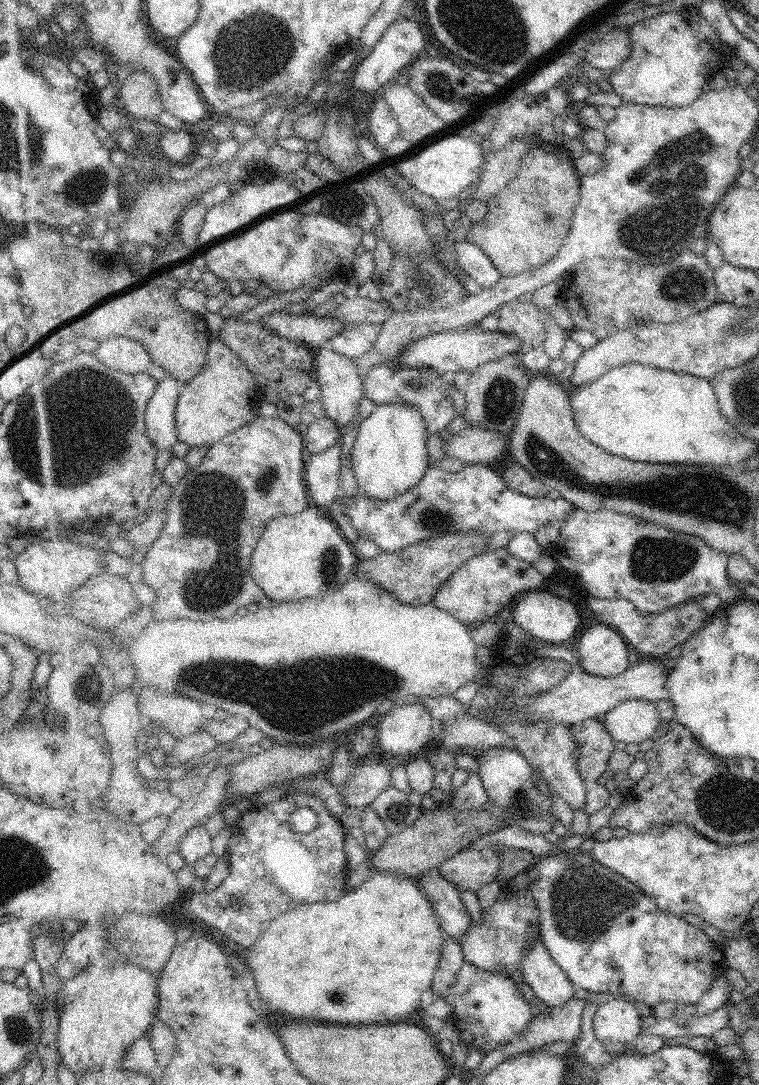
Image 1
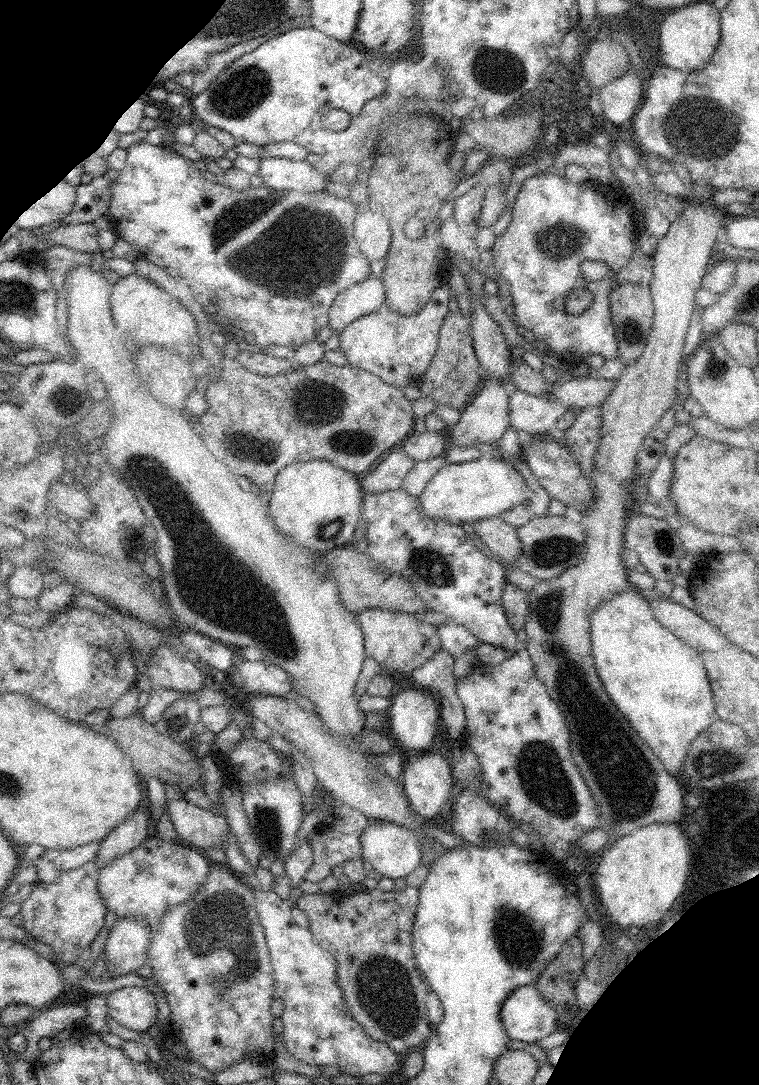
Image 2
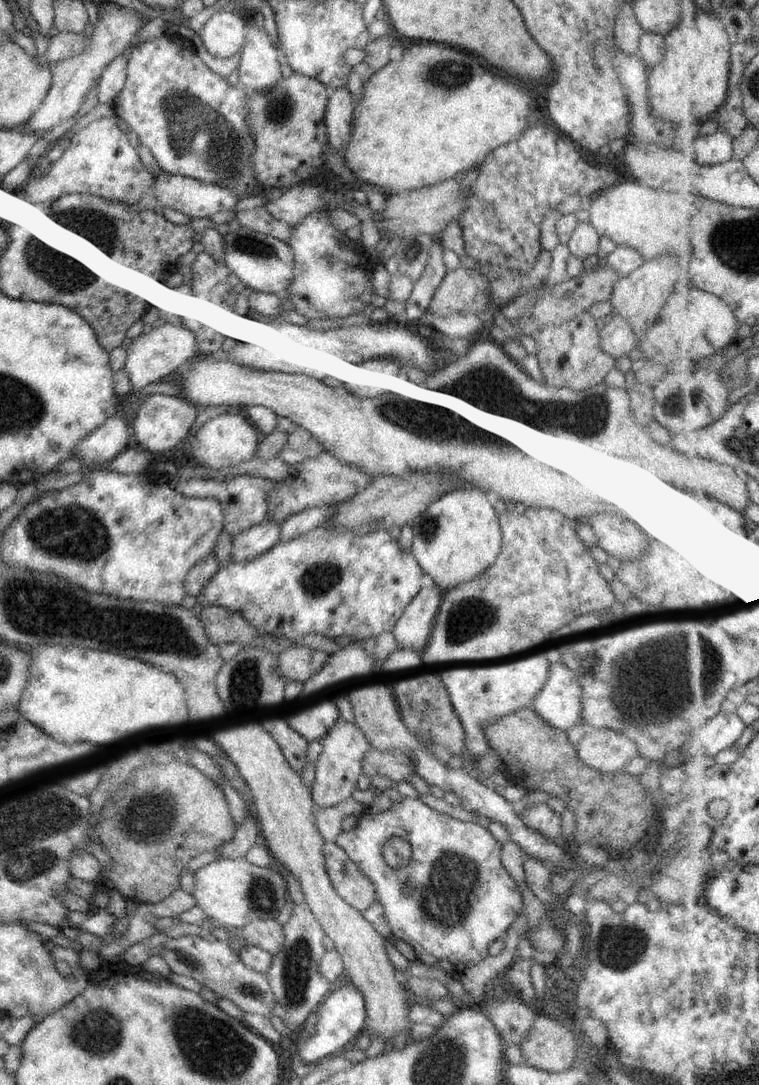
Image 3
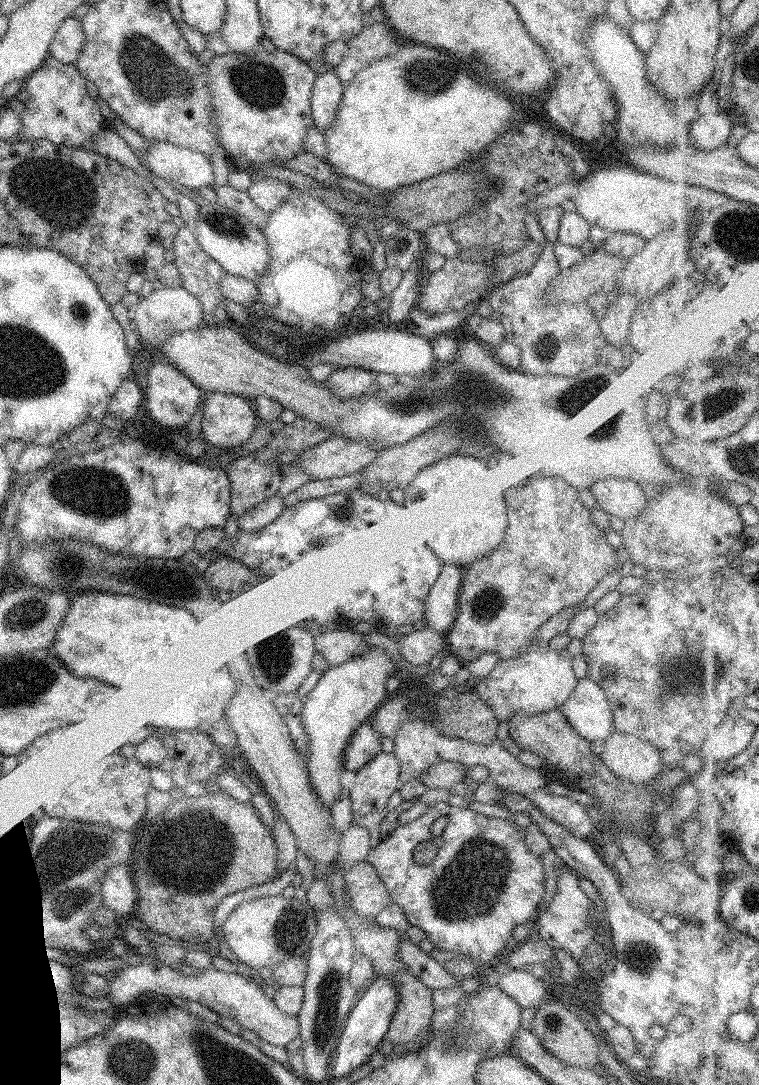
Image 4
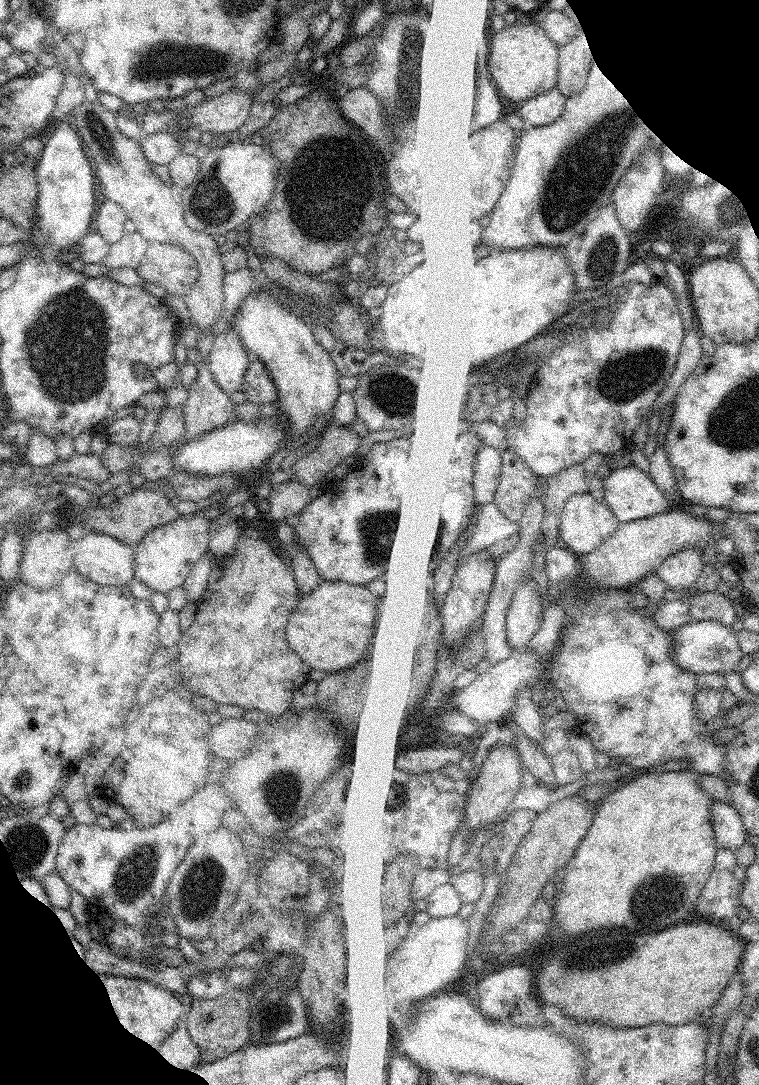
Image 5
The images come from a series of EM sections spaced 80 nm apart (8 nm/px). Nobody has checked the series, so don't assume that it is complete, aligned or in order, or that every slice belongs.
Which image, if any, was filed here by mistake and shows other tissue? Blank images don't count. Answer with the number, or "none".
none

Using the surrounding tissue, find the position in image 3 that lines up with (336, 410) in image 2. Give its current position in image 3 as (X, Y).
(500, 633)

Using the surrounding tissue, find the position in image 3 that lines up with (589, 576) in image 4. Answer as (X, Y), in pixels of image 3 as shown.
(579, 606)

